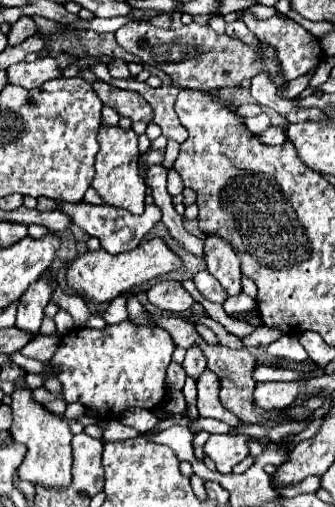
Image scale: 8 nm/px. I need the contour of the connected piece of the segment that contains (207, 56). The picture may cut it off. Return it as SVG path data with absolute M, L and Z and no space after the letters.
M128 23L116 31L116 41L128 53L140 57L142 63L150 67L158 65L158 69L164 71L176 87L182 87L182 89L212 91L212 89L236 87L244 79L252 79L254 75L258 75L260 67L264 67L270 73L276 87L286 85L286 81L280 79L280 67L276 67L276 55L270 47L260 45L264 51L264 63L260 63L252 47L228 35L218 35L208 25L190 23L190 25L174 27L168 31L160 31L158 27L148 27L142 23Z

